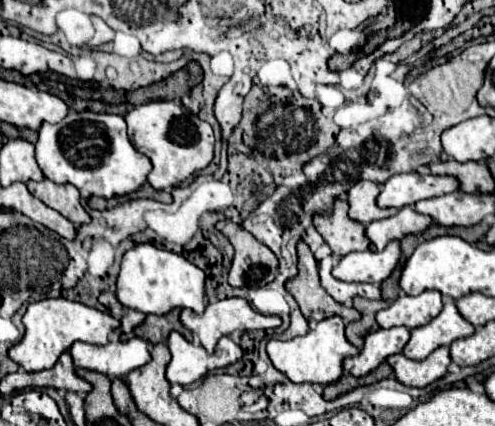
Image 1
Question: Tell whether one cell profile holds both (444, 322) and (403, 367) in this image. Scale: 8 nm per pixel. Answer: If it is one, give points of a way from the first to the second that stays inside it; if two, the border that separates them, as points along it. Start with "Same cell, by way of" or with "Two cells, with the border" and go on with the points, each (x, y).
Two cells, with the border (402, 353), (406, 358), (418, 361), (430, 356), (440, 346), (449, 347)

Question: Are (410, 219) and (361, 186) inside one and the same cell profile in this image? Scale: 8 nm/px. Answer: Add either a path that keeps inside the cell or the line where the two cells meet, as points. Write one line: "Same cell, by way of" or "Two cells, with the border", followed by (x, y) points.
Two cells, with the border (366, 227), (368, 226), (368, 224), (371, 224), (376, 220), (383, 220), (386, 218), (390, 218), (390, 216), (395, 216), (399, 212), (399, 209)

